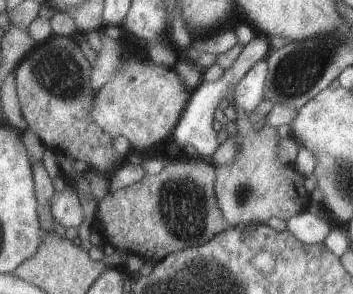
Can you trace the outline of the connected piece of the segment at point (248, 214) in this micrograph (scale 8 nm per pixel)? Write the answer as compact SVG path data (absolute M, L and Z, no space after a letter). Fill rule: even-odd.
M237 115L235 133L240 137L240 153L230 165L217 166L216 197L222 215L230 227L267 224L271 217L288 221L292 215L307 211L310 193L306 192L306 178L293 164L282 163L278 157L281 138L275 127L258 129L248 116Z

